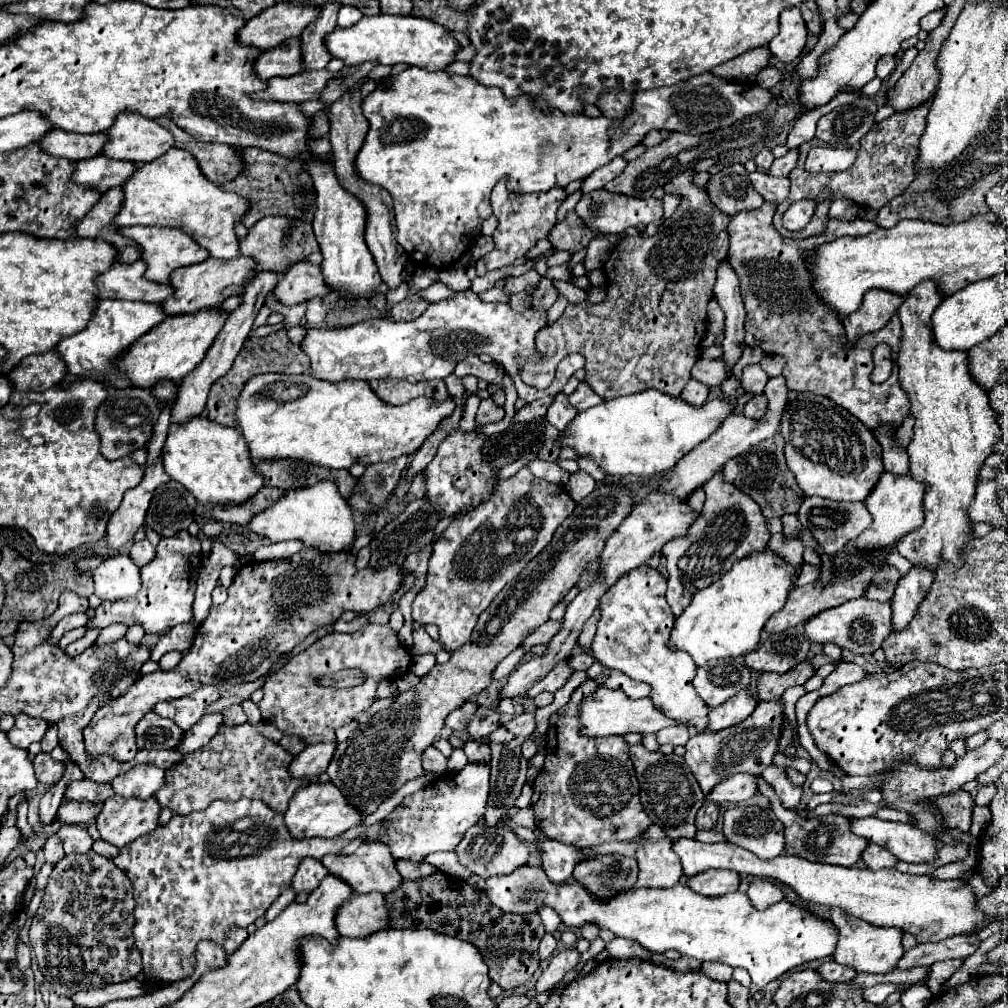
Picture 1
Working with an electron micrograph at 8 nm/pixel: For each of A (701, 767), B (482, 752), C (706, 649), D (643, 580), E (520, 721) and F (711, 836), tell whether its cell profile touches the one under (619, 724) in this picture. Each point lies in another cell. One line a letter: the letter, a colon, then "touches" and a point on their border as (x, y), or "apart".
A: apart
B: apart
C: apart
D: touches (660, 709)
E: apart
F: apart

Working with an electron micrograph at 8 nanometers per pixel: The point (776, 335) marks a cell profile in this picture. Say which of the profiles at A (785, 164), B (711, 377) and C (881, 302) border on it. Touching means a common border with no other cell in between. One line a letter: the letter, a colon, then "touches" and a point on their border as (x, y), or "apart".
A: touches (776, 175)
B: apart
C: touches (864, 333)

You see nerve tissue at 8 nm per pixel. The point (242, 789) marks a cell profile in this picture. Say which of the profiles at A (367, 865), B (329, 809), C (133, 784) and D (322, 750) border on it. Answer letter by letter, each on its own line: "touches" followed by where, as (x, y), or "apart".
A: apart
B: touches (294, 793)
C: touches (163, 784)
D: touches (295, 776)

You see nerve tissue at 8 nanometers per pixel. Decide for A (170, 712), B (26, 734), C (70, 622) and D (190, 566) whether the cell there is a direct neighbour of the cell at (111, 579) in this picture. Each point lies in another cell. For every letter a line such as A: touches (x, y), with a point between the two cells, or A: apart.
A: apart
B: apart
C: apart
D: touches (129, 596)

